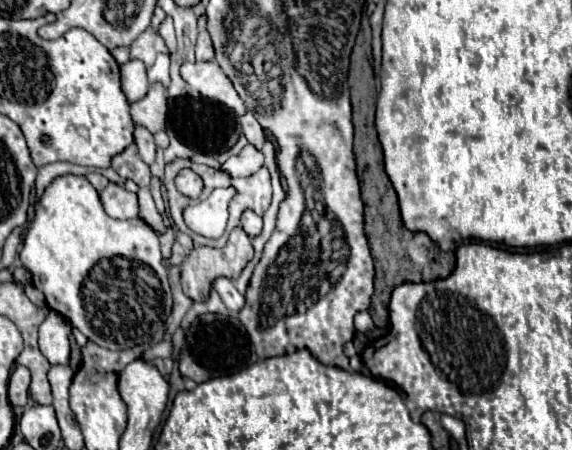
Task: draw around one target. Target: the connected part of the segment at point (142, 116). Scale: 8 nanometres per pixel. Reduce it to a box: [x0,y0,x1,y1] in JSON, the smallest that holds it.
[130,84,167,134]

